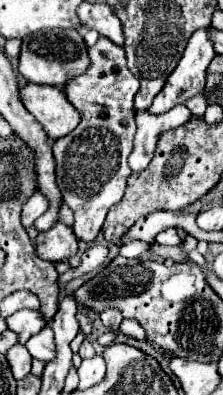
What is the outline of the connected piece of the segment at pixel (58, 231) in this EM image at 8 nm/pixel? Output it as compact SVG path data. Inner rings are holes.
M56 221L56 225L52 225L44 233L38 233L36 237L38 257L52 263L70 259L72 255L76 255L76 249L78 249L78 241L76 241L74 231L62 221Z

